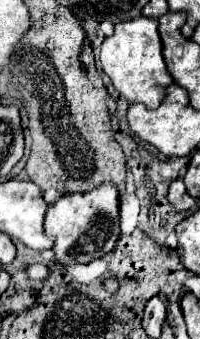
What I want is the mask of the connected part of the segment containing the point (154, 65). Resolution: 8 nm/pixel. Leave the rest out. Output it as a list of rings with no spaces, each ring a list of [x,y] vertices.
[[[138,16],[128,22],[120,22],[114,26],[114,34],[102,42],[100,62],[102,70],[110,76],[114,88],[128,102],[142,102],[148,108],[158,108],[166,96],[166,88],[174,84],[168,74],[164,56],[162,56],[162,40],[158,34],[158,20]]]

